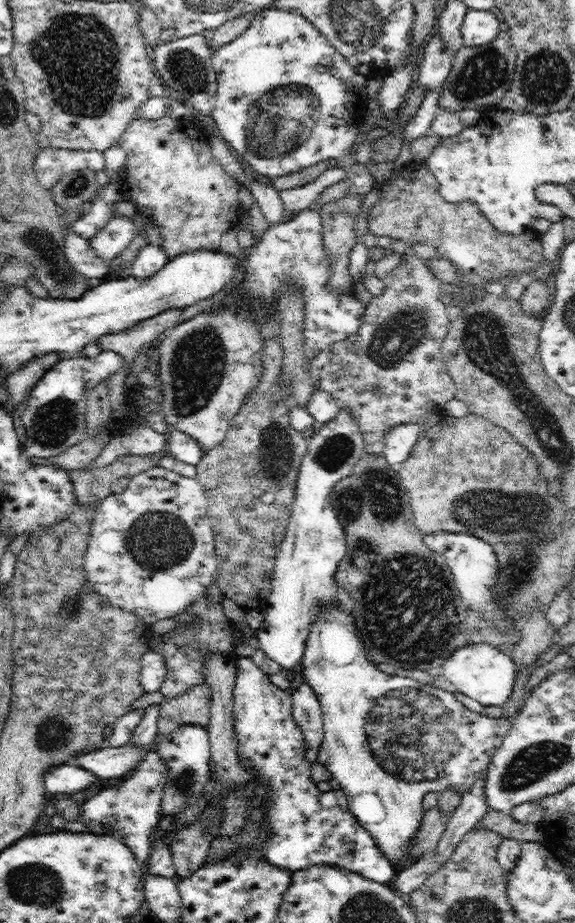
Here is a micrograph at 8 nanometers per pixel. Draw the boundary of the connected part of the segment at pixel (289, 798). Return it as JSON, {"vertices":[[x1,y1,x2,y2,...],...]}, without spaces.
{"vertices":[[239,656,236,660,237,663,237,677,235,682,235,687,233,688,233,723,235,728,235,737,237,740,237,751,239,756,244,760,247,760,249,764,252,765,253,774,256,775,256,779,253,781,253,788,256,788,260,782,256,780,263,780,268,785,267,793,265,797,270,797,270,806,266,808,266,814,264,816,264,823,268,825,268,828,271,828,267,832,268,840,266,840,266,846,264,846,265,860,270,861,272,864,279,866,281,868,290,869,291,871,304,870,308,866,322,866,322,864,329,864,329,866,337,866,338,868,346,868,352,872,357,872,360,876,368,878,370,880,375,880,380,884,386,883,390,884,390,878,394,876,395,866,388,861,386,855,380,851,380,847,376,845,373,836,369,833,368,830,364,829,359,823,358,820,350,813,350,808,348,807,348,800,341,796,340,794,334,793,323,793,320,792,314,784,313,779,311,778,311,762,306,760,304,753,308,750,308,745,304,741,304,735,302,735,302,729,298,727,298,723,294,721,292,717,292,697,291,691,282,690,279,687,276,687,271,681,268,675,258,668,258,665,252,660,252,657,248,656]]}

